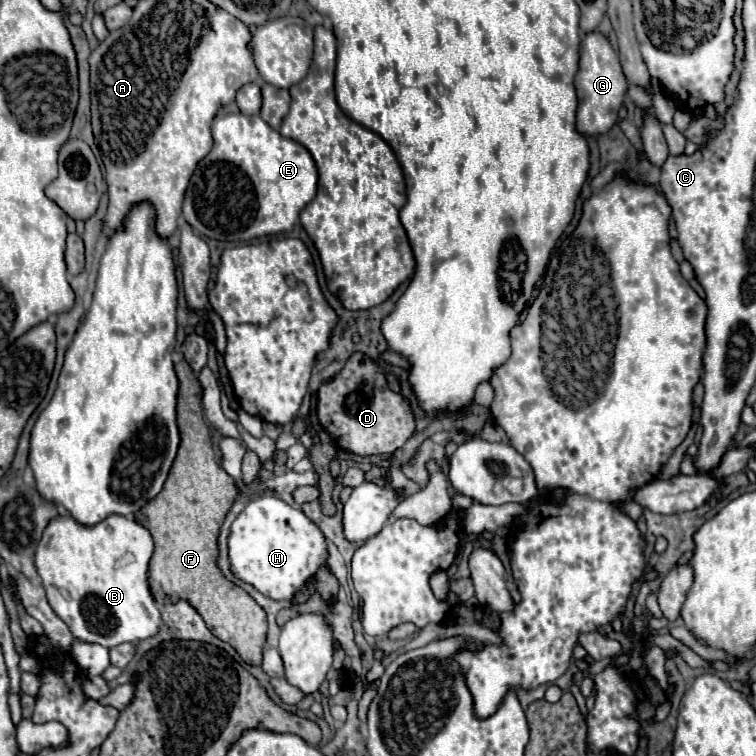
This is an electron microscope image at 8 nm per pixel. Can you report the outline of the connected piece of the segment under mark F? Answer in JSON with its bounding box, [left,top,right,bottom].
[142,362,268,666]

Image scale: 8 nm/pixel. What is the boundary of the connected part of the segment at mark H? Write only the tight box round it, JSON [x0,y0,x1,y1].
[228,496,326,600]

